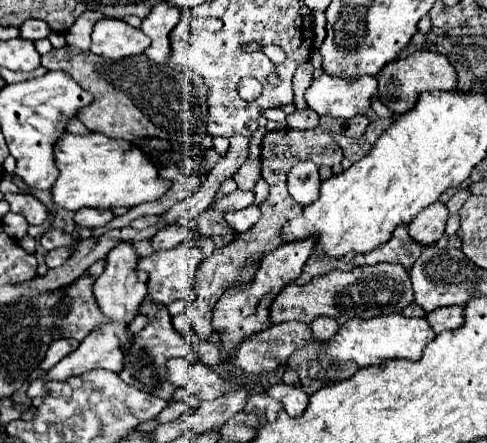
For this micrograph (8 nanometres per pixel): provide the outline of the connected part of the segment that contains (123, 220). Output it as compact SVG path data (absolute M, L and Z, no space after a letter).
M201 163L192 164L191 169L184 165L183 167L170 165L162 168L159 170L159 176L161 176L162 179L171 181L171 187L164 197L157 199L157 201L151 201L151 203L141 203L141 205L129 209L125 215L111 219L105 227L91 229L91 233L97 237L97 235L103 235L103 233L109 231L109 229L129 227L131 221L137 219L137 217L145 217L145 215L163 215L163 213L169 211L173 205L177 205L177 203L194 194L199 189L201 179L195 177L195 171L199 171L200 168L203 168Z

